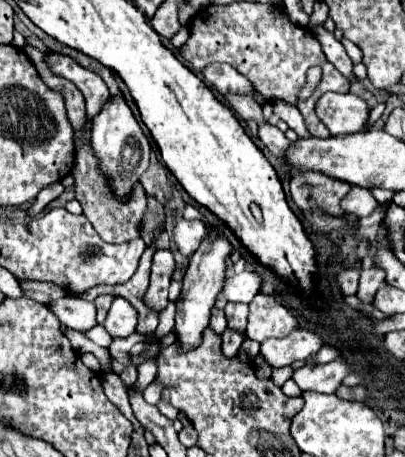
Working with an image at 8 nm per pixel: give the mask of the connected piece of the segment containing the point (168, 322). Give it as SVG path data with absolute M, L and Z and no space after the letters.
M170 303L166 309L162 309L158 313L158 317L160 317L160 323L158 323L158 329L156 329L158 339L162 339L164 335L168 335L172 331L172 327L174 327L174 309L176 309L176 305Z

